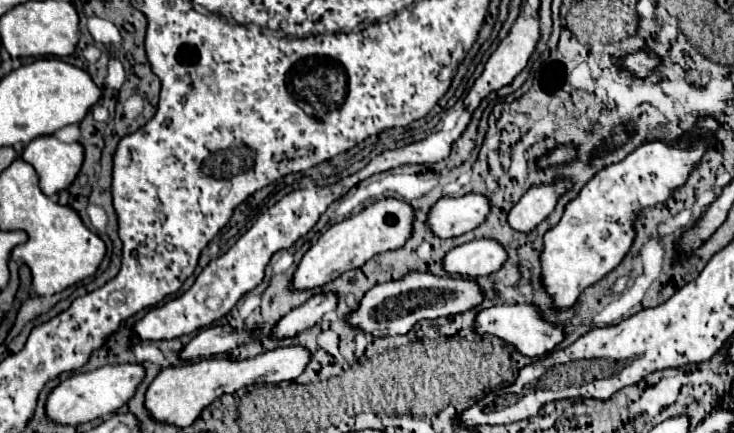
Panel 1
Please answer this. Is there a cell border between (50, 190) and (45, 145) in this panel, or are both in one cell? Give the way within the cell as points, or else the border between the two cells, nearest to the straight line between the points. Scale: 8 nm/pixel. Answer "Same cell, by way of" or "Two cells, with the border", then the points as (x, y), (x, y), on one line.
Same cell, by way of (52, 167)

